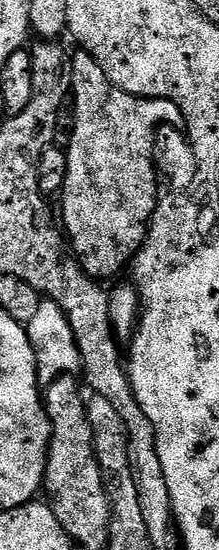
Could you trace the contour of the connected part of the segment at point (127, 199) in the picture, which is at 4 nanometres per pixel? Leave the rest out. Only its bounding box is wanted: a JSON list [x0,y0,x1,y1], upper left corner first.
[62,51,184,279]

